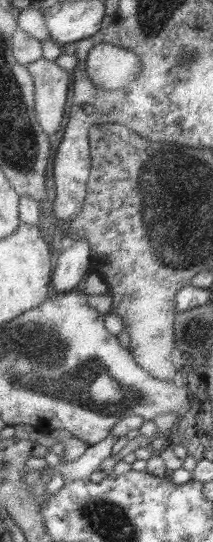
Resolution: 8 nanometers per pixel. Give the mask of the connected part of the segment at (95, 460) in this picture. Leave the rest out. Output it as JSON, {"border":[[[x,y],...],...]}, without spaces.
{"border":[[[110,435],[102,442],[90,445],[80,458],[56,465],[55,471],[62,475],[65,482],[82,478],[90,479],[92,472],[96,471],[107,457],[112,456],[111,450],[116,441],[117,439]]]}

